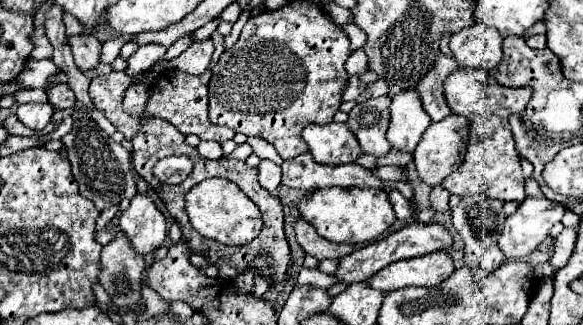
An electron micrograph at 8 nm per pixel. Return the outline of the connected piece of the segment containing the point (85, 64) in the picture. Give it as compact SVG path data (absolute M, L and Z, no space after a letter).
M69 35L67 43L71 45L71 53L73 53L75 65L81 71L93 69L99 63L101 43L95 37L89 37L89 35Z

